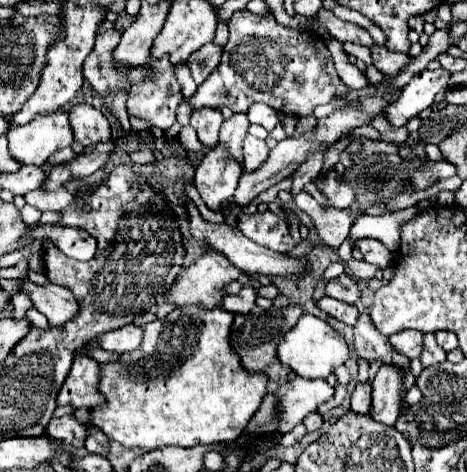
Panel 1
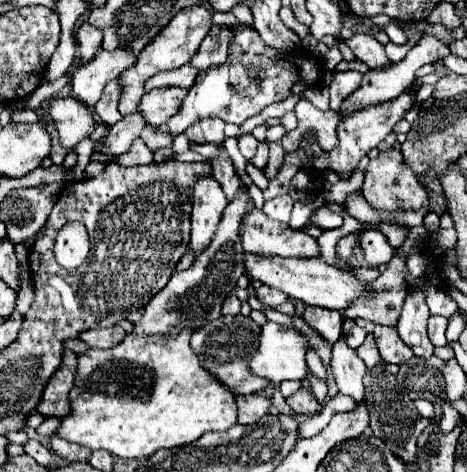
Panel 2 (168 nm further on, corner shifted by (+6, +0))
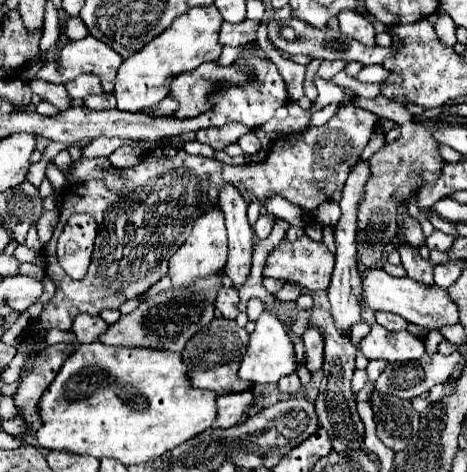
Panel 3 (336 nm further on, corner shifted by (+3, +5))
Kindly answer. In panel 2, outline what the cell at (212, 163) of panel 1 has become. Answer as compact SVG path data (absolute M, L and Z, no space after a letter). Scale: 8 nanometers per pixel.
M201 177L193 189L193 211L191 211L191 241L189 251L197 257L203 249L209 247L217 225L221 223L227 199L217 187L215 179Z

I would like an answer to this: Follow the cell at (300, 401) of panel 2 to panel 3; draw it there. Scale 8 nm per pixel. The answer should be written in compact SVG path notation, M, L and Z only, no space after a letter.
M294 372L294 374L286 376L286 378L282 378L282 380L278 382L278 388L280 388L280 392L282 392L284 396L290 396L290 394L298 394L298 392L302 390L302 382L300 382L300 378L298 378L296 372Z

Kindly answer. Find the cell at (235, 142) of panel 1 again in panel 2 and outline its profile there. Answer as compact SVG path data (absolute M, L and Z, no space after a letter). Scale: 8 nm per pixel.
M221 145L221 151L223 151L221 157L211 161L211 169L213 169L213 179L223 187L223 193L225 193L227 201L231 203L235 199L239 187L241 187L241 181L239 181L239 177L235 173L235 167L231 163L231 157L227 155L223 145Z

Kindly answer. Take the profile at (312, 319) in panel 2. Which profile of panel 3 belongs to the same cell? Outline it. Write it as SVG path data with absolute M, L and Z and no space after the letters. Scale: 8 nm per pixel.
M308 326L302 338L306 346L306 368L314 372L324 362L324 334L320 334L318 326Z

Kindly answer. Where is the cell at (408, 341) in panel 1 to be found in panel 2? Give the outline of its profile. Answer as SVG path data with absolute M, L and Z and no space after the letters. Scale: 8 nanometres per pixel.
M375 325L373 335L375 335L375 343L377 343L379 353L381 353L385 363L401 365L401 363L405 363L405 361L409 361L413 357L413 351L409 351L409 347L401 341L395 327Z

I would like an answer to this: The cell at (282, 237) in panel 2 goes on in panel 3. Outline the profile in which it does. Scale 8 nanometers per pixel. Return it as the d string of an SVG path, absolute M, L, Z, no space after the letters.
M304 234L296 242L288 242L286 238L280 240L280 244L266 258L264 276L274 280L284 280L288 284L296 284L308 290L326 290L331 282L334 263L335 258L324 242L316 242Z

